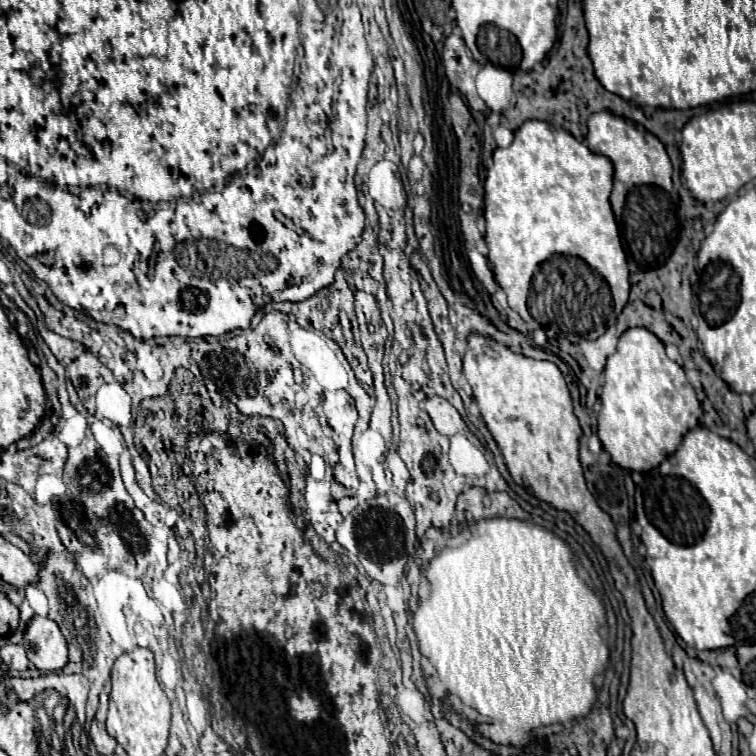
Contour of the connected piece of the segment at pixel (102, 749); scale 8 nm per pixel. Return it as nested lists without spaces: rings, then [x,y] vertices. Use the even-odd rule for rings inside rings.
[[[107,686],[105,690],[107,690],[107,692],[105,692],[105,694],[101,696],[101,700],[99,700],[99,710],[97,710],[97,714],[95,714],[95,718],[93,718],[93,724],[91,724],[91,728],[89,728],[89,736],[91,736],[91,740],[93,740],[93,744],[95,744],[95,748],[97,748],[99,754],[113,754],[117,742],[115,742],[115,740],[107,734],[107,730],[105,730],[109,686]]]

